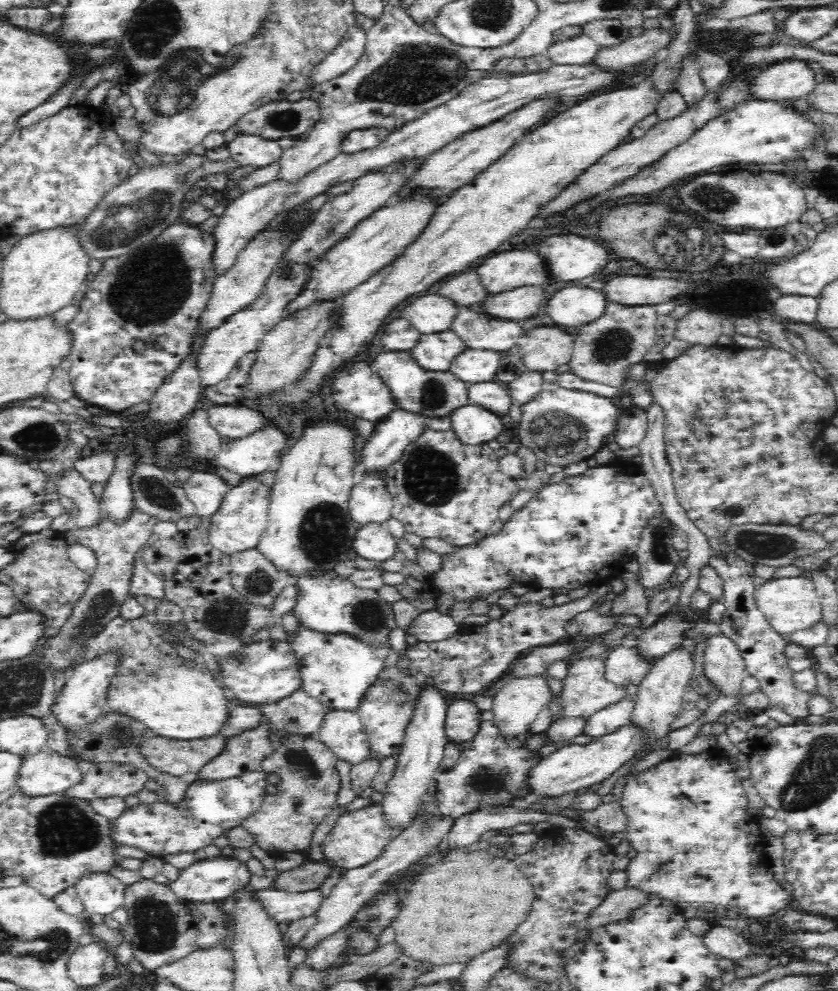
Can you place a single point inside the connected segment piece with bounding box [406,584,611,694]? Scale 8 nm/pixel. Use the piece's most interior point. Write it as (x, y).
(466, 664)

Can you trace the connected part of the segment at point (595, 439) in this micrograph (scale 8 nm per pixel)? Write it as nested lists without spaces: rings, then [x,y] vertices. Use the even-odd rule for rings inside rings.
[[[566,388],[542,390],[522,405],[521,410],[522,418],[517,426],[516,440],[522,447],[530,449],[537,460],[562,467],[594,456],[612,440],[620,416],[620,411],[609,398]]]

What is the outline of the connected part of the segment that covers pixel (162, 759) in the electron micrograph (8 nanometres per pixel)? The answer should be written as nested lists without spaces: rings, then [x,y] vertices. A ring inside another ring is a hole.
[[[159,735],[142,746],[146,761],[162,772],[180,777],[193,777],[205,764],[226,750],[231,738],[218,735],[194,741],[174,741]]]

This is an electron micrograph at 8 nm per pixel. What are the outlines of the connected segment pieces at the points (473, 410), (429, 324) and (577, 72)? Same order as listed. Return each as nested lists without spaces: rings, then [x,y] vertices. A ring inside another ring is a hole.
[[[461,406],[449,417],[460,442],[470,446],[488,443],[505,431],[500,416],[481,406]]]
[[[437,292],[419,295],[410,304],[402,308],[400,318],[408,321],[419,334],[437,334],[450,328],[452,318],[458,312],[456,306],[450,299],[440,296]]]
[[[553,64],[548,70],[512,74],[508,80],[504,78],[482,78],[472,86],[467,86],[458,96],[425,112],[421,117],[407,122],[402,128],[391,132],[386,140],[378,146],[360,152],[340,153],[328,162],[308,171],[300,178],[286,180],[279,178],[270,182],[260,183],[253,190],[245,191],[233,200],[226,211],[219,217],[214,237],[218,240],[217,249],[214,252],[214,263],[218,264],[218,275],[226,273],[236,263],[238,254],[250,242],[256,240],[277,218],[295,207],[303,206],[314,196],[326,193],[329,188],[342,184],[342,182],[354,182],[374,171],[390,166],[393,162],[423,160],[436,150],[444,148],[454,139],[459,139],[464,134],[488,126],[499,121],[503,116],[517,111],[534,101],[547,101],[550,99],[565,99],[568,96],[586,97],[597,93],[600,87],[611,84],[619,75],[614,73],[602,73],[598,67],[592,65],[558,65]]]

